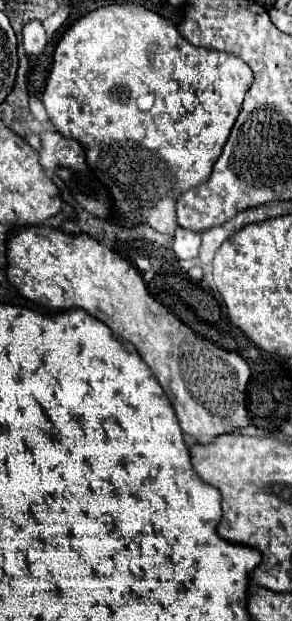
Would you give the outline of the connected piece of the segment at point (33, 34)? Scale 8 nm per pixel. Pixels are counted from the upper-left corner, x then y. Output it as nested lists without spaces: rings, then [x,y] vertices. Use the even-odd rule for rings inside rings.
[[[30,21],[22,29],[22,45],[28,55],[42,55],[46,49],[46,31],[42,27],[42,21]]]

